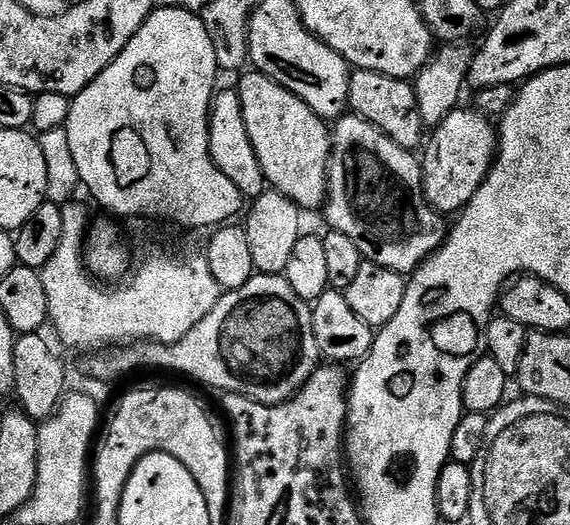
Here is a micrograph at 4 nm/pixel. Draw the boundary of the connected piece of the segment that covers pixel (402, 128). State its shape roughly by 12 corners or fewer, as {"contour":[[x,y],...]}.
{"contour":[[352,70],[347,102],[401,149],[424,146],[408,80]]}

